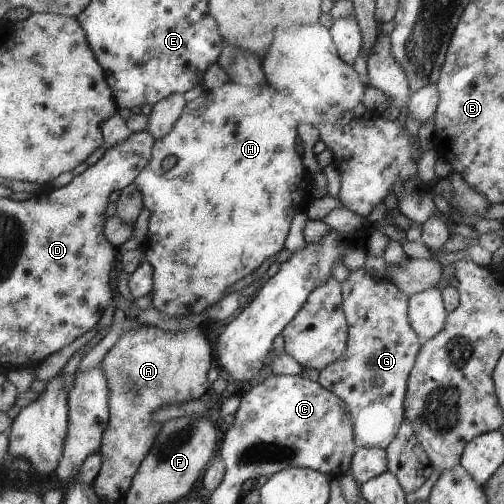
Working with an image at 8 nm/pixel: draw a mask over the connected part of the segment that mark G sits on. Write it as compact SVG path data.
M364 266L353 270L342 283L343 310L349 323L347 352L343 358L320 371L319 382L347 402L354 422L355 444L358 448L375 446L386 449L395 440L406 420L406 396L411 371L415 368L423 341L410 321L410 298L391 280L369 274Z

